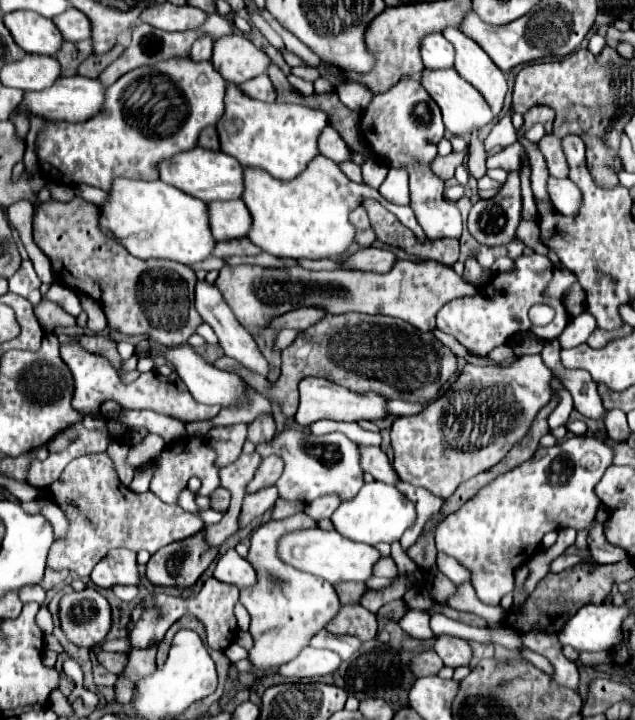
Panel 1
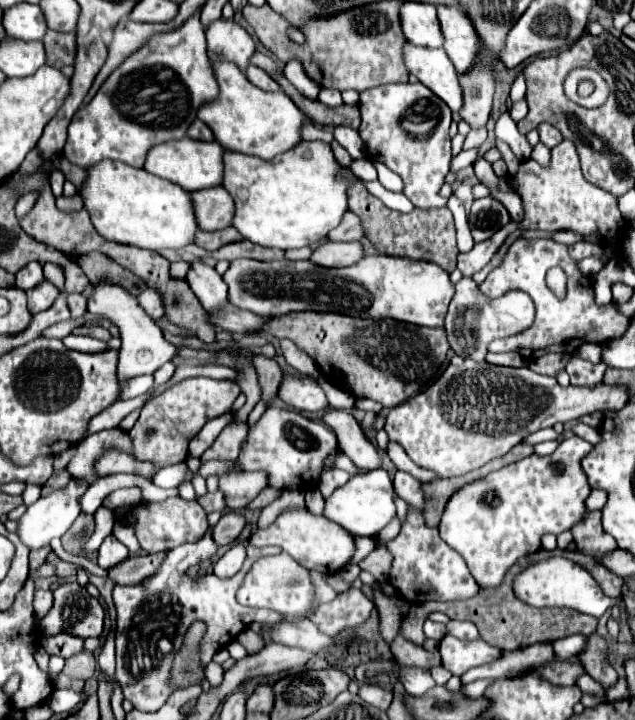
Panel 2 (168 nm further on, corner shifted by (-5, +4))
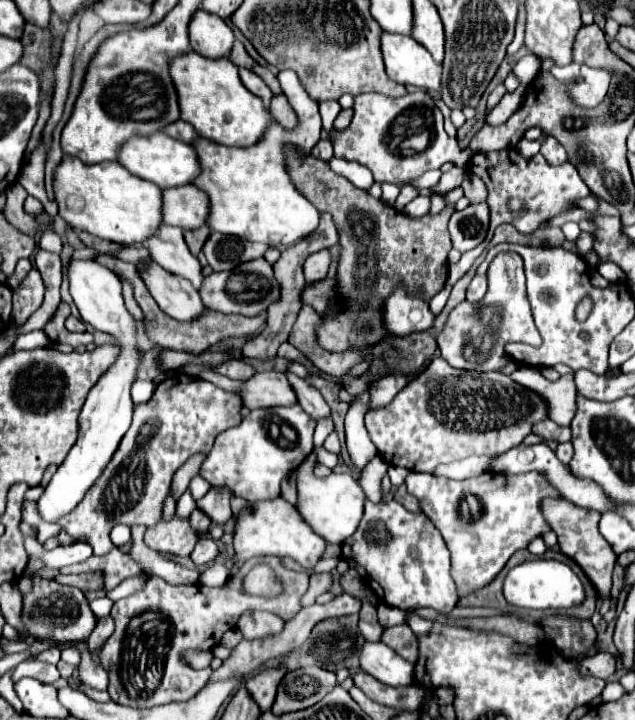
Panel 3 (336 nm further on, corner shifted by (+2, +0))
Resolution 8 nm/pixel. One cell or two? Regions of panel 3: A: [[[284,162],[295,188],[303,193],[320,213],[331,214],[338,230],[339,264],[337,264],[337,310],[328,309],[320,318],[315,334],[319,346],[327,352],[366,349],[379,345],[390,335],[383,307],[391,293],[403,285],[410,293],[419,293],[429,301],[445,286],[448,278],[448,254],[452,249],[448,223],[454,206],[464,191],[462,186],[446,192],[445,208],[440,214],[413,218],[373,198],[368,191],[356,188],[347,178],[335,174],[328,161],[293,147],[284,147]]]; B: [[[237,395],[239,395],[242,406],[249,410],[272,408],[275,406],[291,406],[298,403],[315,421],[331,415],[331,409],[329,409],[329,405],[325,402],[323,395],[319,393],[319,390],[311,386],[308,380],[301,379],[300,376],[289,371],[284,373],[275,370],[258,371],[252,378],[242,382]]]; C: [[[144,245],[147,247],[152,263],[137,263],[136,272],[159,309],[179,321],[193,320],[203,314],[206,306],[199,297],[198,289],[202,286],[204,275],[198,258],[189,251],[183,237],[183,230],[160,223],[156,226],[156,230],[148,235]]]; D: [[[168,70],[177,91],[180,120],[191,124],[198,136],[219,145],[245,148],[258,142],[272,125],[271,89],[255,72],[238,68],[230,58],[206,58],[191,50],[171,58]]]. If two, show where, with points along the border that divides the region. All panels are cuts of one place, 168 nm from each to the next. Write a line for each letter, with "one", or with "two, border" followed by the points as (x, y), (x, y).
A: one
B: two, border (284, 372), (284, 376), (289, 382), (297, 402)
C: two, border (152, 263), (158, 263), (164, 269), (185, 277), (197, 289)
D: two, border (238, 68), (237, 73), (240, 81), (269, 109)

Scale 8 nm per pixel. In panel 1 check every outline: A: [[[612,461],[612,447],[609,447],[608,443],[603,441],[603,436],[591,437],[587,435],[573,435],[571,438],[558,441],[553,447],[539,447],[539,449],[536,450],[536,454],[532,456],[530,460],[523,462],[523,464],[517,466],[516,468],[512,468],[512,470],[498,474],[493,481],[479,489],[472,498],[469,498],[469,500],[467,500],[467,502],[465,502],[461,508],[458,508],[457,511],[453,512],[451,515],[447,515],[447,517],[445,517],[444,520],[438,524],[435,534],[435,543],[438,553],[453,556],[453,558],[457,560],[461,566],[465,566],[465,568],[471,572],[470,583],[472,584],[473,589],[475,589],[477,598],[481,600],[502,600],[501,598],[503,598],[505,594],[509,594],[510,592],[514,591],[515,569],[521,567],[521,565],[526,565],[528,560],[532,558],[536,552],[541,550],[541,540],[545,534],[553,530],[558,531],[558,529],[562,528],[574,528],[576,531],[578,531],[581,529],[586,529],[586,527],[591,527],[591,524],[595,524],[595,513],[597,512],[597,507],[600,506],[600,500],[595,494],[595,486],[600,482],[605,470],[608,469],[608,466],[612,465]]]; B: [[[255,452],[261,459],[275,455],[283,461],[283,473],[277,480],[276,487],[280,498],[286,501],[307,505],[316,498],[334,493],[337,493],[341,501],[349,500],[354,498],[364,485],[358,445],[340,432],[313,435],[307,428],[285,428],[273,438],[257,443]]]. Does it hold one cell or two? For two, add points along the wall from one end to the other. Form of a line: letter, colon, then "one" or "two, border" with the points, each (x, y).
A: one
B: one

